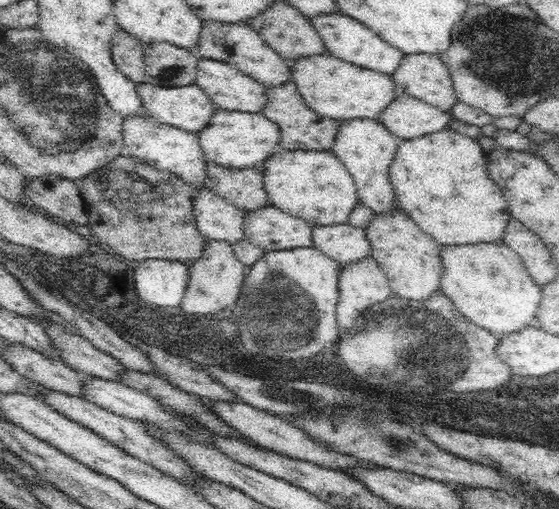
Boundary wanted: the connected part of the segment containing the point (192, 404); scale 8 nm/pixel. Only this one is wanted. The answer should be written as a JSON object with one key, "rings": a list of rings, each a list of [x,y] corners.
{"rings":[[[126,369],[126,373],[122,375],[120,383],[150,395],[150,397],[162,402],[165,406],[171,407],[173,411],[181,415],[191,417],[201,426],[215,433],[215,435],[231,437],[232,439],[243,441],[246,445],[251,445],[256,449],[263,449],[262,446],[254,444],[252,440],[248,440],[244,434],[240,434],[236,428],[232,428],[232,425],[226,424],[226,421],[222,420],[214,410],[210,410],[210,406],[206,406],[200,398],[176,387],[166,381],[164,377]]]}

